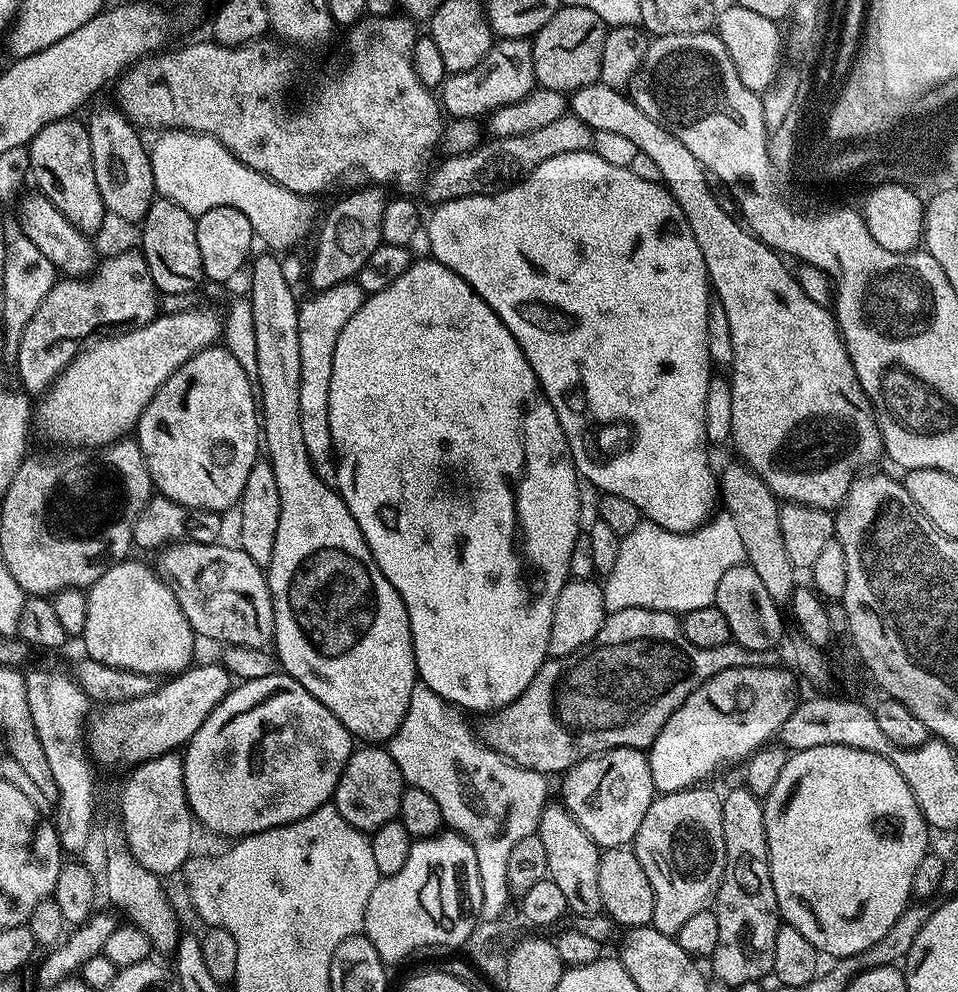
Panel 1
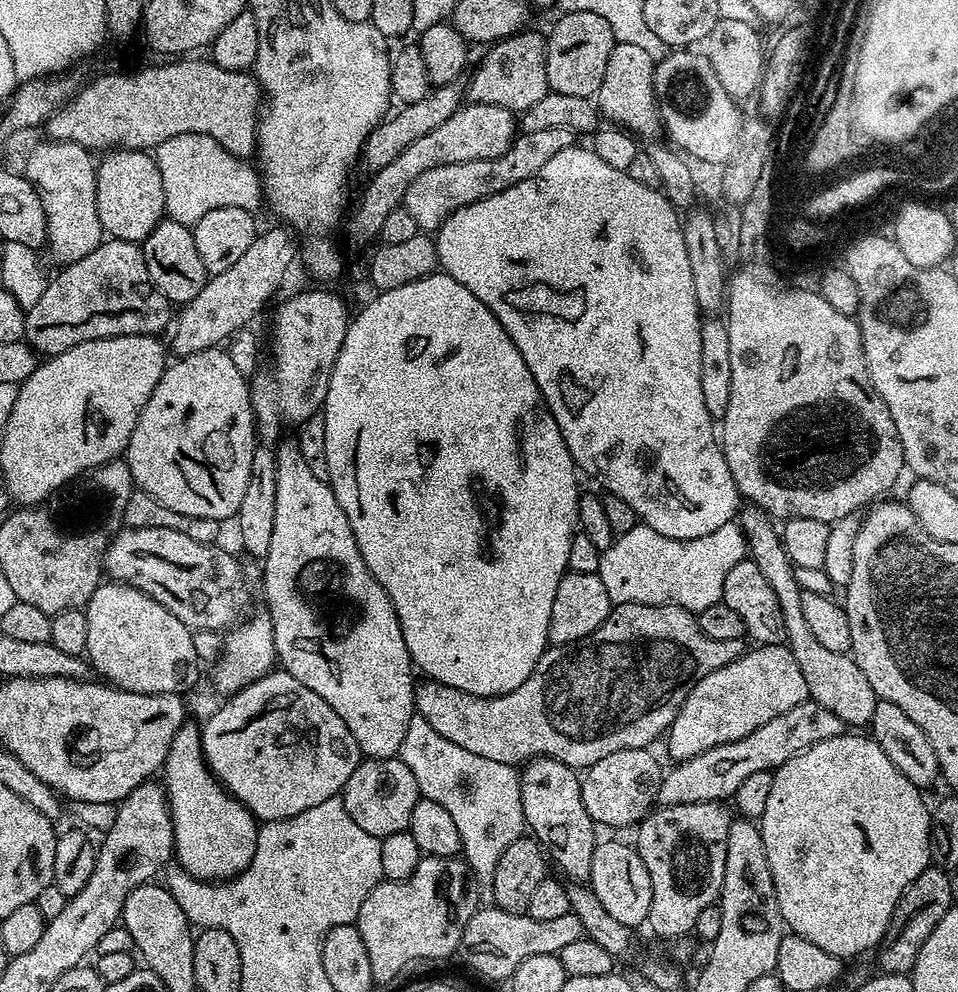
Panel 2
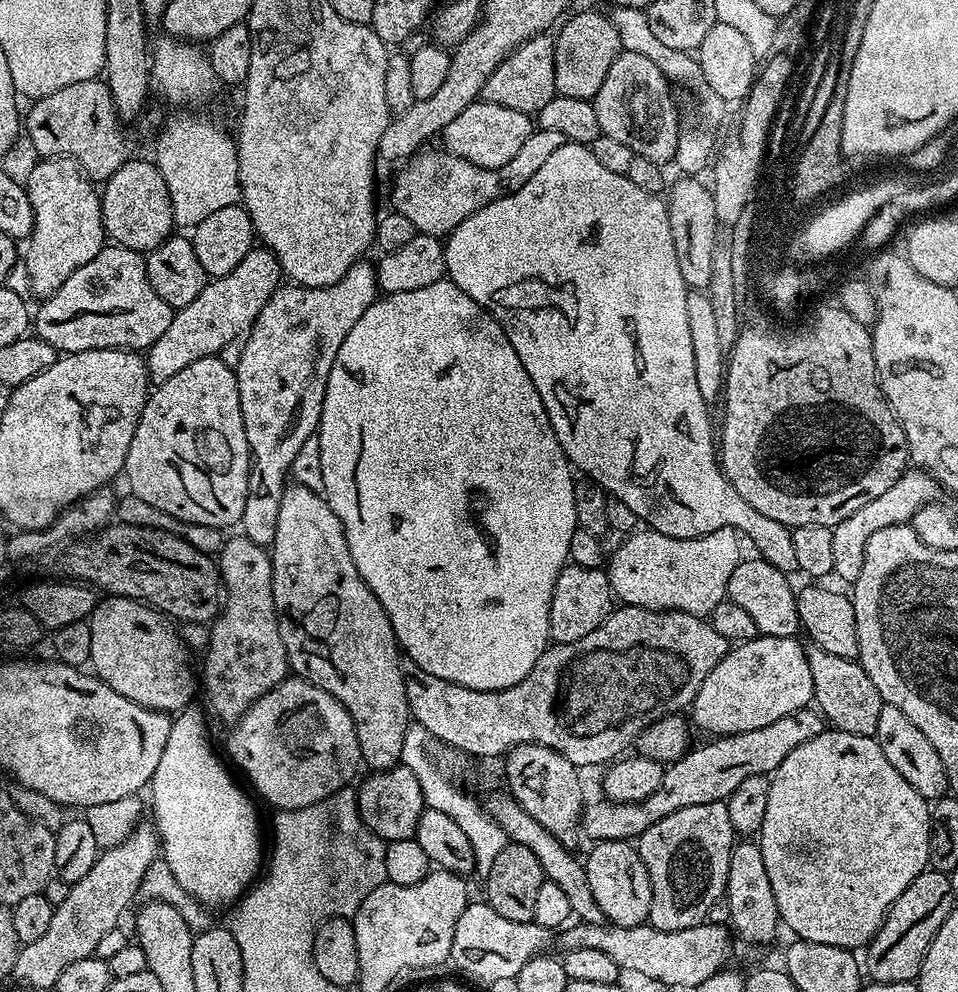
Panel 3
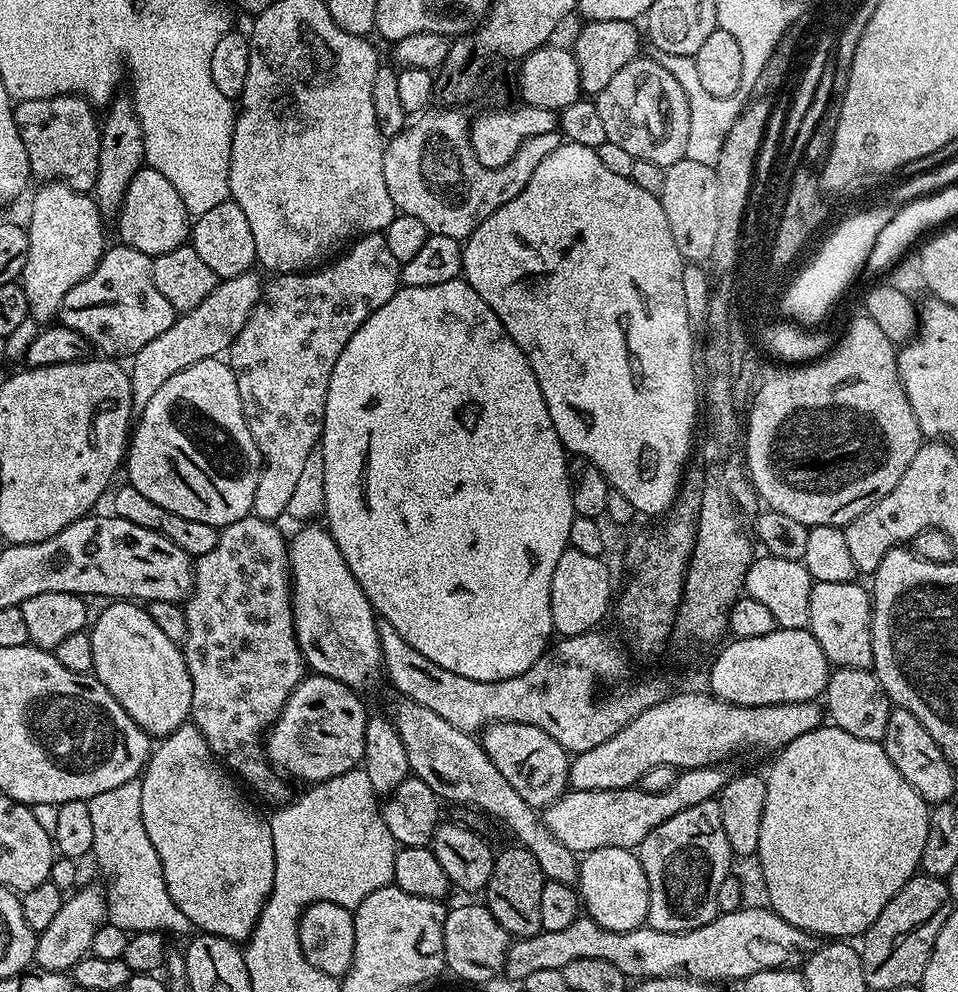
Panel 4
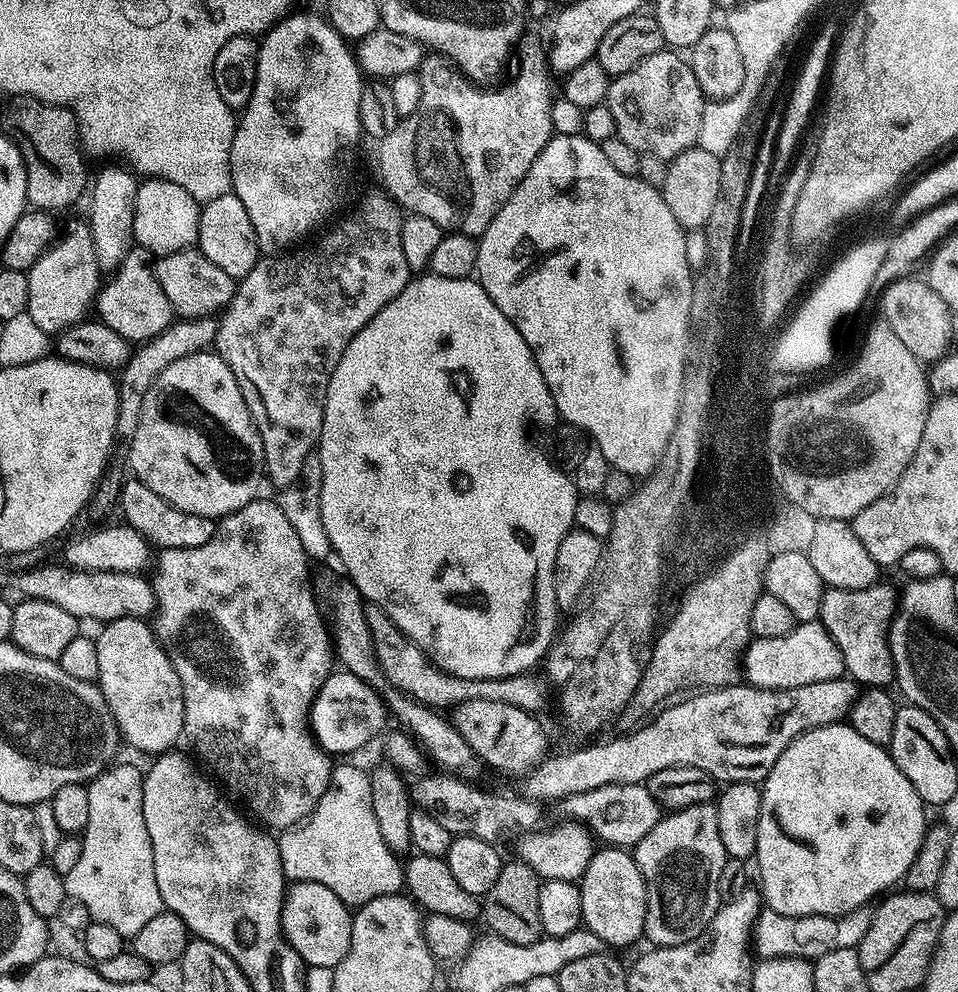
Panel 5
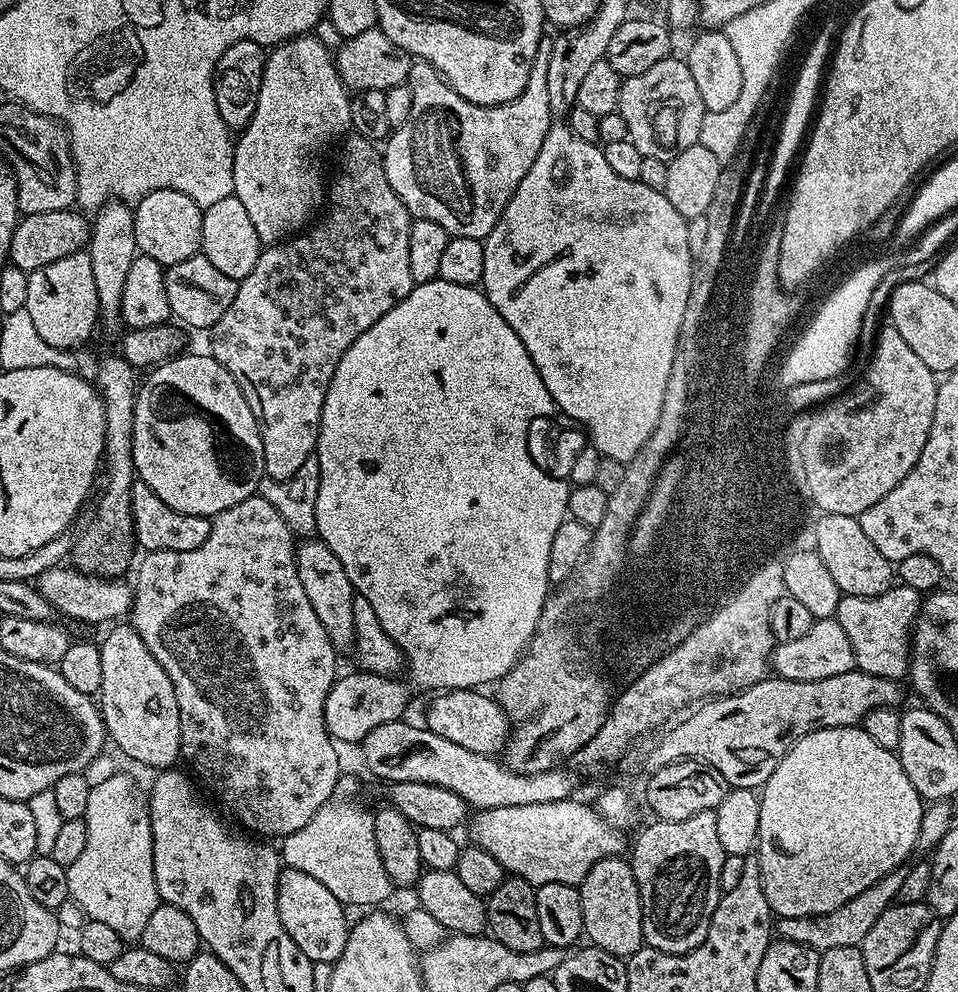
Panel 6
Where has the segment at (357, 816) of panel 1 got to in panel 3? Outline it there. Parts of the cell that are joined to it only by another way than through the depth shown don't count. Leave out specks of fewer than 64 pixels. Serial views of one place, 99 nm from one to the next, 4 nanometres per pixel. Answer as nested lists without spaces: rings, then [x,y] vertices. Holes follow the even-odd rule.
[[[403,766],[373,771],[364,781],[359,781],[360,788],[355,789],[356,808],[364,827],[371,835],[384,842],[410,840],[416,835],[420,815],[426,807],[424,791],[414,774],[414,770]]]

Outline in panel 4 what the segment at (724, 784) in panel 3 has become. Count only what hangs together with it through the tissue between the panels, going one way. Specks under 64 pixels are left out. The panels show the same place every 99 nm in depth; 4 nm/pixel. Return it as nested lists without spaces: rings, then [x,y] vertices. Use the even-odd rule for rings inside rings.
[[[720,766],[683,769],[674,783],[661,792],[645,792],[639,786],[593,792],[568,790],[543,809],[542,819],[550,834],[554,834],[566,850],[577,854],[603,848],[635,849],[644,841],[646,834],[650,834],[650,830],[674,818],[674,814],[682,814],[682,810],[690,810],[690,806],[719,797],[726,779],[724,770]]]

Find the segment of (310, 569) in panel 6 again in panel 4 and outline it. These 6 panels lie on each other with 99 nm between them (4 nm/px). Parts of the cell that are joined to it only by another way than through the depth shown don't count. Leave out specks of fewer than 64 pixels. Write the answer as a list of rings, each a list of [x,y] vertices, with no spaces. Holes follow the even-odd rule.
[[[397,695],[395,699],[390,719],[402,738],[402,746],[406,746],[411,775],[426,782],[426,786],[430,786],[430,790],[434,790],[441,801],[453,800],[456,804],[477,808],[490,819],[504,824],[505,830],[516,836],[515,843],[538,858],[538,866],[547,879],[575,885],[580,879],[577,853],[566,850],[566,846],[562,846],[562,842],[550,834],[541,813],[530,807],[526,798],[522,798],[522,794],[518,794],[518,790],[506,782],[498,766],[490,762],[483,743],[473,733],[458,730],[458,726],[450,726],[450,722],[434,714],[434,710],[426,710],[426,706],[418,706],[418,702],[406,696]]]

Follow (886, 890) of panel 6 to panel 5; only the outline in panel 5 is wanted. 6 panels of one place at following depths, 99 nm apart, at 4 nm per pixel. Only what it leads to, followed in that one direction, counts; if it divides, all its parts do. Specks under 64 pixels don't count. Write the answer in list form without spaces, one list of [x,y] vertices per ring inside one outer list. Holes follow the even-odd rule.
[[[765,907],[759,918],[756,919],[750,944],[760,960],[797,956],[814,962],[818,958],[822,958],[822,954],[830,954],[833,950],[859,949],[862,938],[866,938],[866,930],[870,930],[871,921],[871,915],[864,910],[833,918],[822,914],[813,916],[778,914],[774,909]]]

